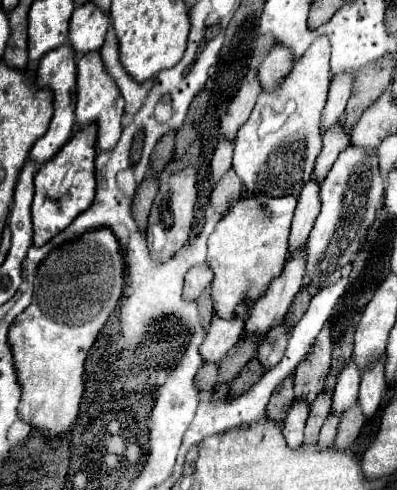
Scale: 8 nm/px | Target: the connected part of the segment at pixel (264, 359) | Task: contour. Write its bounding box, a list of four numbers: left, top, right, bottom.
[257,325,289,369]

